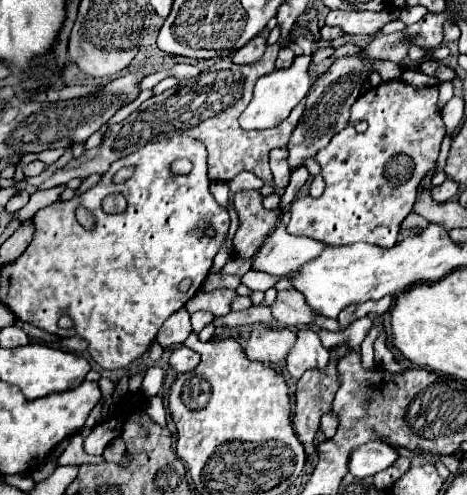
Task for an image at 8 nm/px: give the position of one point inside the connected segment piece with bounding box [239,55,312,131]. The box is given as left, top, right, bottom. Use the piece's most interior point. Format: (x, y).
(275, 95)

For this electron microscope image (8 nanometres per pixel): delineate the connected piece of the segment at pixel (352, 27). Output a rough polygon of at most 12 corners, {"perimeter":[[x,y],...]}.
{"perimeter":[[399,9],[381,13],[329,11],[325,23],[349,35],[375,35],[399,19]]}

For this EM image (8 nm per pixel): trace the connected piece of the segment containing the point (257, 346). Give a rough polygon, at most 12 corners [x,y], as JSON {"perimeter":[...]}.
{"perimeter":[[253,325],[245,355],[279,363],[295,343],[287,327]]}

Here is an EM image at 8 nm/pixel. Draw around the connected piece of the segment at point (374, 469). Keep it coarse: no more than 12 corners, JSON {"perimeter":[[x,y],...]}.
{"perimeter":[[369,441],[351,451],[349,473],[359,479],[387,469],[399,455]]}

